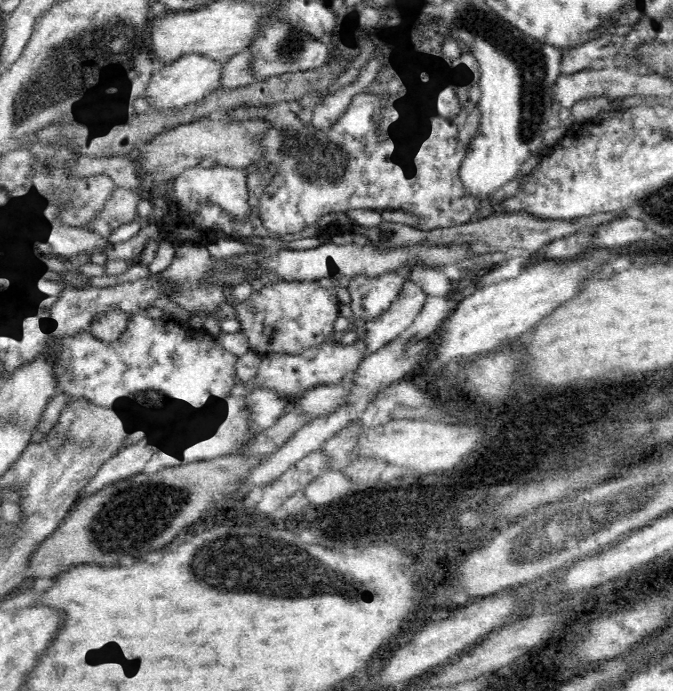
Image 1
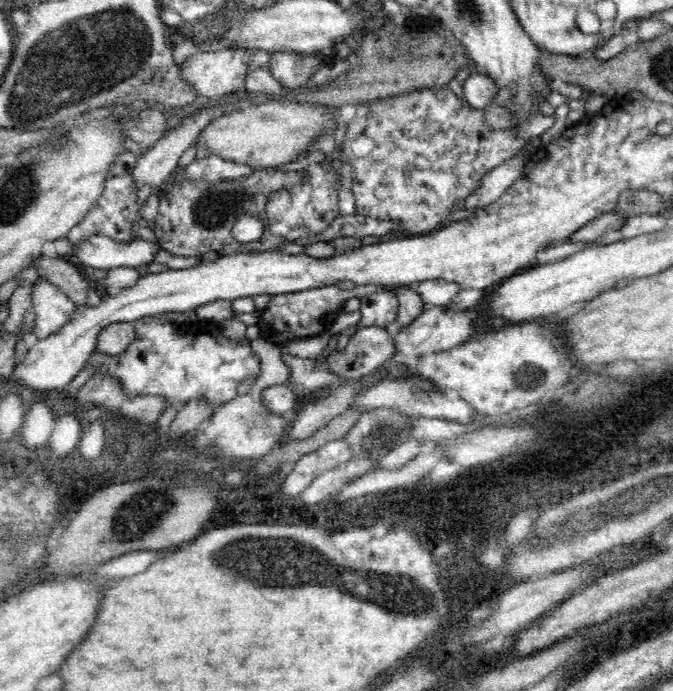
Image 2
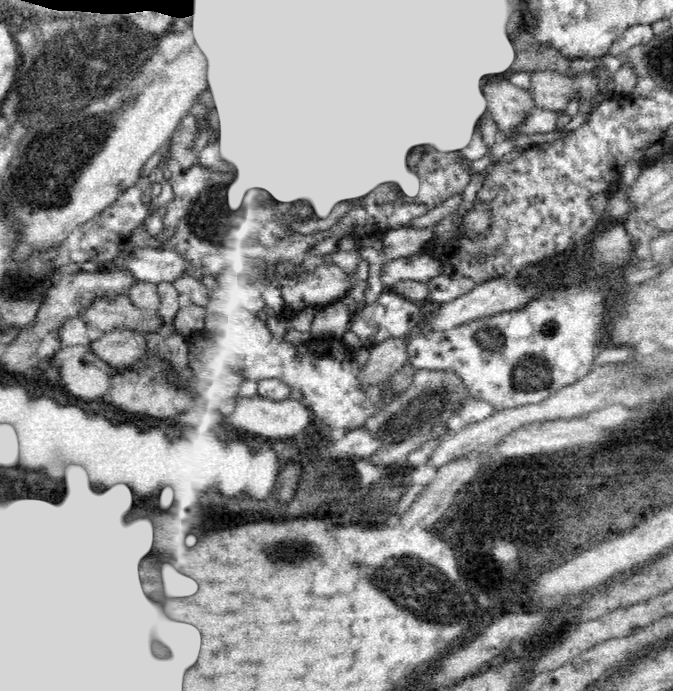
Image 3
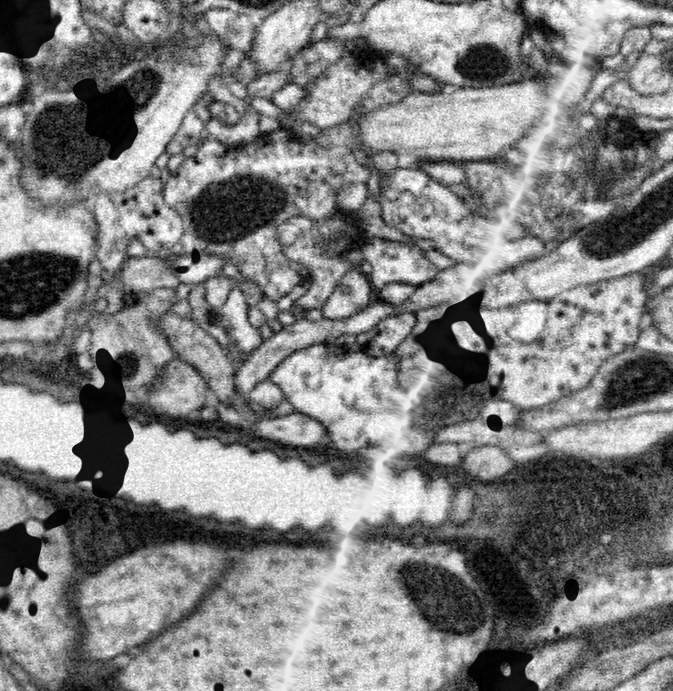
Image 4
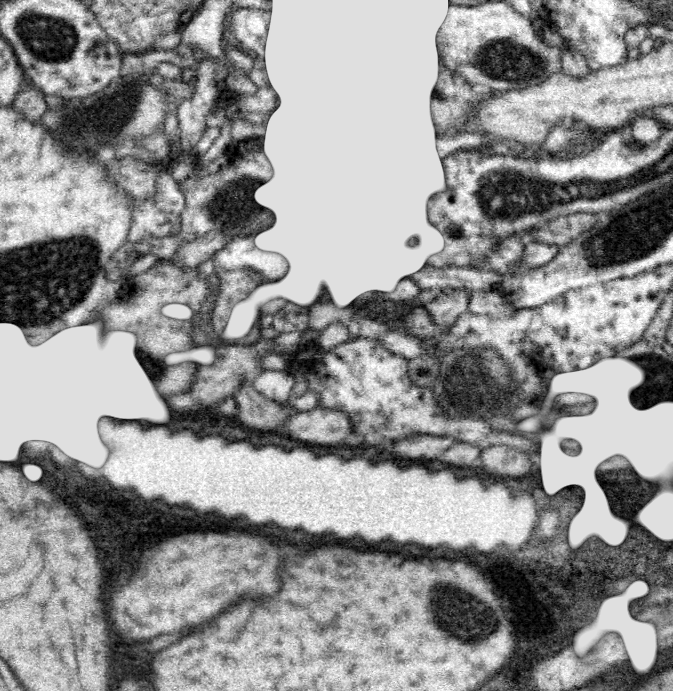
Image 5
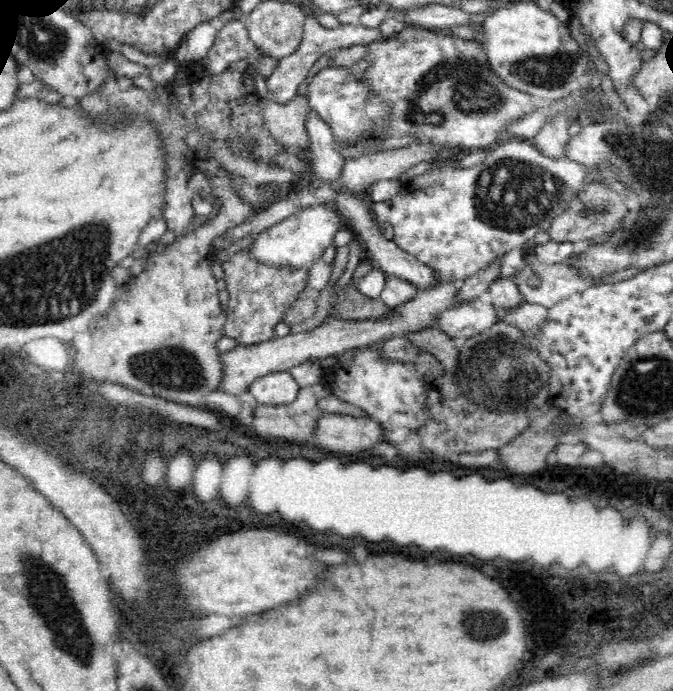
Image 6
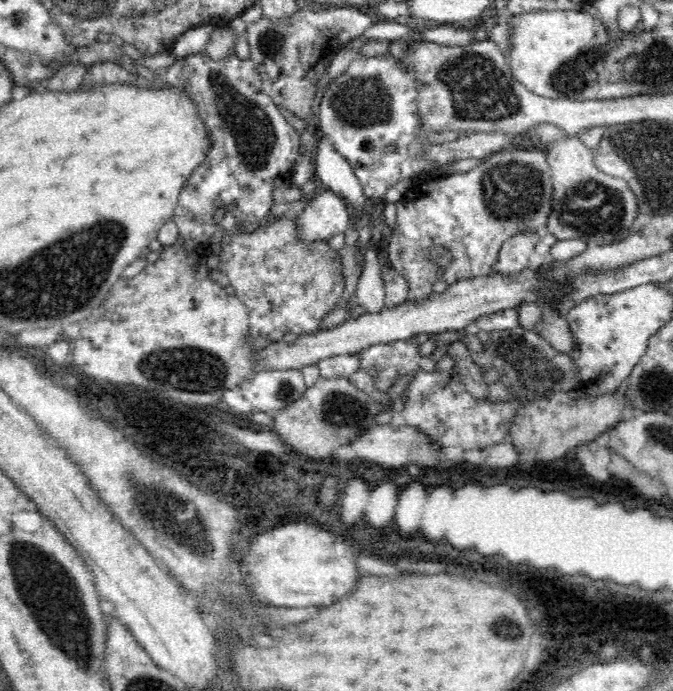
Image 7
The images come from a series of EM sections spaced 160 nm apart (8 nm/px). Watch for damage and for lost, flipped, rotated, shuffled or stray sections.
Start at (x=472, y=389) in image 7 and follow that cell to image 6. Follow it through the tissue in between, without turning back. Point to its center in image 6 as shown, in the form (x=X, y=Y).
(x=444, y=348)

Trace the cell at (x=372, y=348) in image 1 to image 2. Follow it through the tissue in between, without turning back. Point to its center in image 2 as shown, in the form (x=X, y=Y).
(x=411, y=304)

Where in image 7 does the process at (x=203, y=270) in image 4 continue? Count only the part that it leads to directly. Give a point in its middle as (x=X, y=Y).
(x=326, y=216)

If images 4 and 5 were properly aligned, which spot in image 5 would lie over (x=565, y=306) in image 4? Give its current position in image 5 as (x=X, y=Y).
(x=563, y=311)

